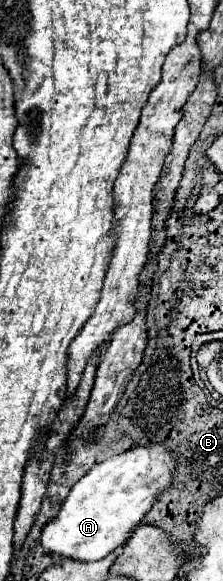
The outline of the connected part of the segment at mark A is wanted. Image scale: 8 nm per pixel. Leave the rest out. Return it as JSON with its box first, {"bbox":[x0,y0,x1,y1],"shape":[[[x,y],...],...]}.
{"bbox":[42,444,176,560],"shape":[[[162,444],[132,448],[96,464],[74,484],[58,516],[42,530],[42,546],[60,558],[102,560],[126,544],[158,496],[172,486],[174,474],[176,460],[172,450]]]}

